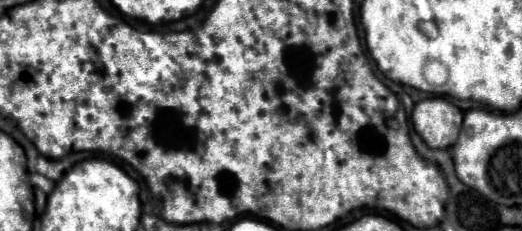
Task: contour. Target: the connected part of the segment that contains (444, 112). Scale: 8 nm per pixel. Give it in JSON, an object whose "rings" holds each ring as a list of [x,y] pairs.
{"rings":[[[442,97],[416,103],[412,123],[422,141],[432,149],[448,149],[456,143],[464,113]]]}

